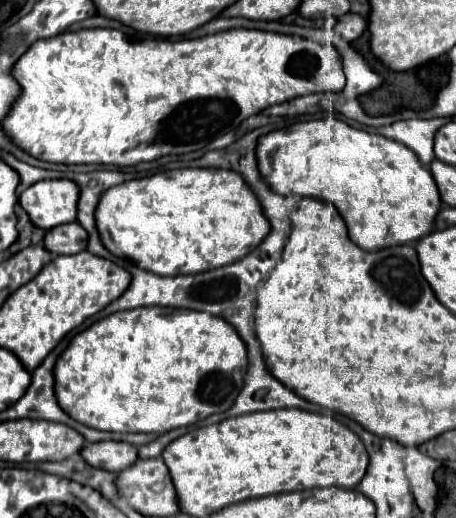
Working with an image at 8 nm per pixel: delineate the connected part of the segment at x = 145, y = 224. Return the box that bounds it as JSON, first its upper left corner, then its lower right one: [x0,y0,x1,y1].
[96,167,270,275]

